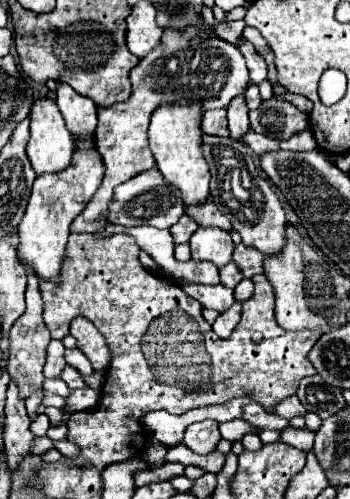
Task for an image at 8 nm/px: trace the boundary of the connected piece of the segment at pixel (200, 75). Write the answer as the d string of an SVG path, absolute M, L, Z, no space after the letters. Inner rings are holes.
M174 29L164 31L162 41L148 57L140 59L140 63L130 71L132 95L124 103L114 103L110 107L98 107L98 129L96 129L96 147L104 157L106 173L102 185L96 189L94 197L88 201L80 217L72 221L72 233L94 233L108 223L102 213L112 203L114 187L136 177L142 171L156 167L152 151L148 147L148 123L150 113L162 103L178 103L178 105L202 105L204 111L226 107L232 97L240 95L248 85L248 67L242 53L226 43L220 37L196 37L196 29L186 29L182 35L174 33Z

